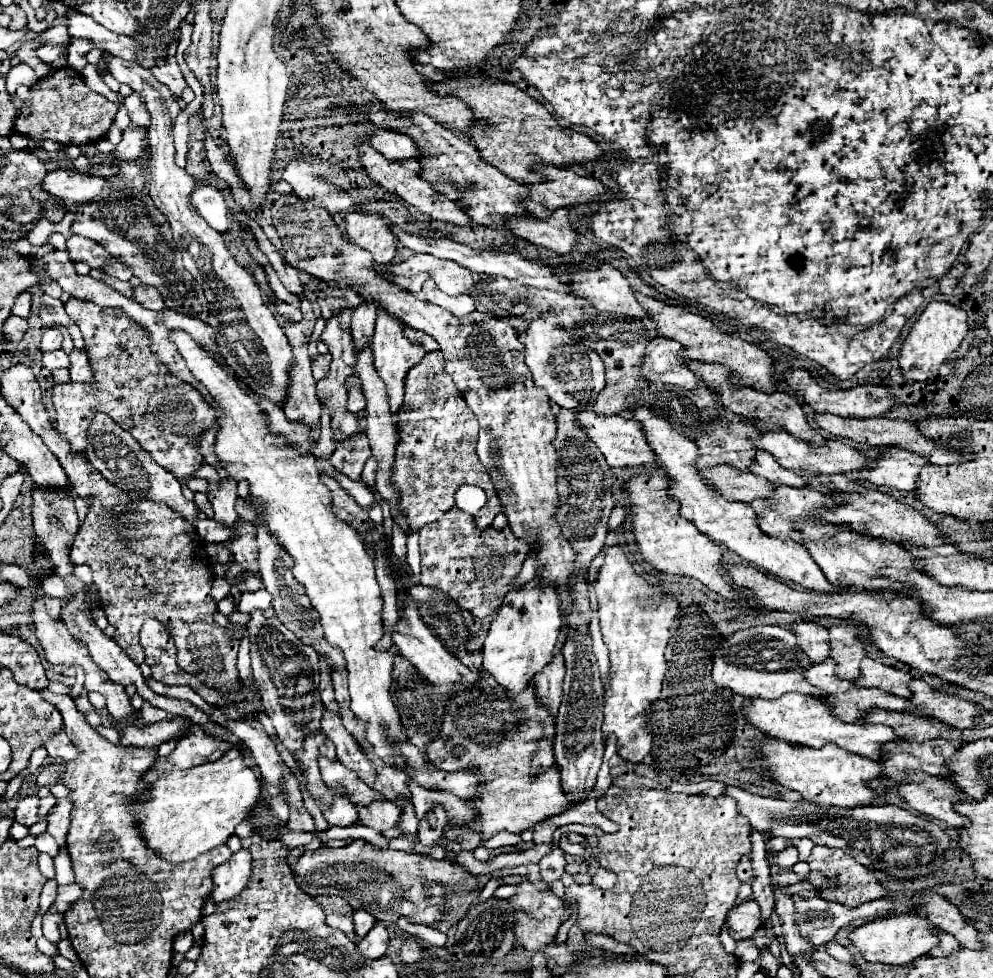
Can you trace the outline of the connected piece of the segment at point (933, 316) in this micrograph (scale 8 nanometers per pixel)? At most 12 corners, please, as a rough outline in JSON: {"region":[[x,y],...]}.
{"region":[[931,302],[909,330],[899,368],[935,378],[967,336],[967,314]]}

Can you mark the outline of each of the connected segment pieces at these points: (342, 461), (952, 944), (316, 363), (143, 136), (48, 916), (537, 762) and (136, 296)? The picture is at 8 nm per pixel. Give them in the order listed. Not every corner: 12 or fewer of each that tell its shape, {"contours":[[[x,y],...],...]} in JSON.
{"contours":[[[359,432],[341,442],[331,456],[337,472],[359,480],[371,456],[369,440]],[[937,932],[939,944],[929,956],[949,956],[961,948],[953,936]],[[317,356],[313,360],[313,378],[325,378],[331,356]],[[127,128],[111,154],[113,164],[137,160],[145,150],[147,132]],[[61,914],[43,916],[43,936],[55,946],[61,940]],[[539,740],[531,760],[533,772],[555,766],[553,742]],[[139,284],[133,300],[149,310],[163,310],[165,304],[153,288]]]}

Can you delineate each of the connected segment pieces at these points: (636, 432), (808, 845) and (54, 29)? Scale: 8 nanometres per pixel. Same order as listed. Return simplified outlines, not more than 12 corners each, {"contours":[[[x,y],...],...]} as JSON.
{"contours":[[[577,414],[611,468],[655,464],[641,424]],[[809,838],[793,839],[799,860],[806,862],[814,846]],[[55,18],[41,32],[35,56],[45,64],[70,45],[67,18]]]}

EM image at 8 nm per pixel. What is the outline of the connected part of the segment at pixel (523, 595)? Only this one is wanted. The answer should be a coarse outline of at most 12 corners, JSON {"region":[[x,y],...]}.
{"region":[[555,588],[511,590],[483,644],[483,670],[523,692],[553,658]]}

